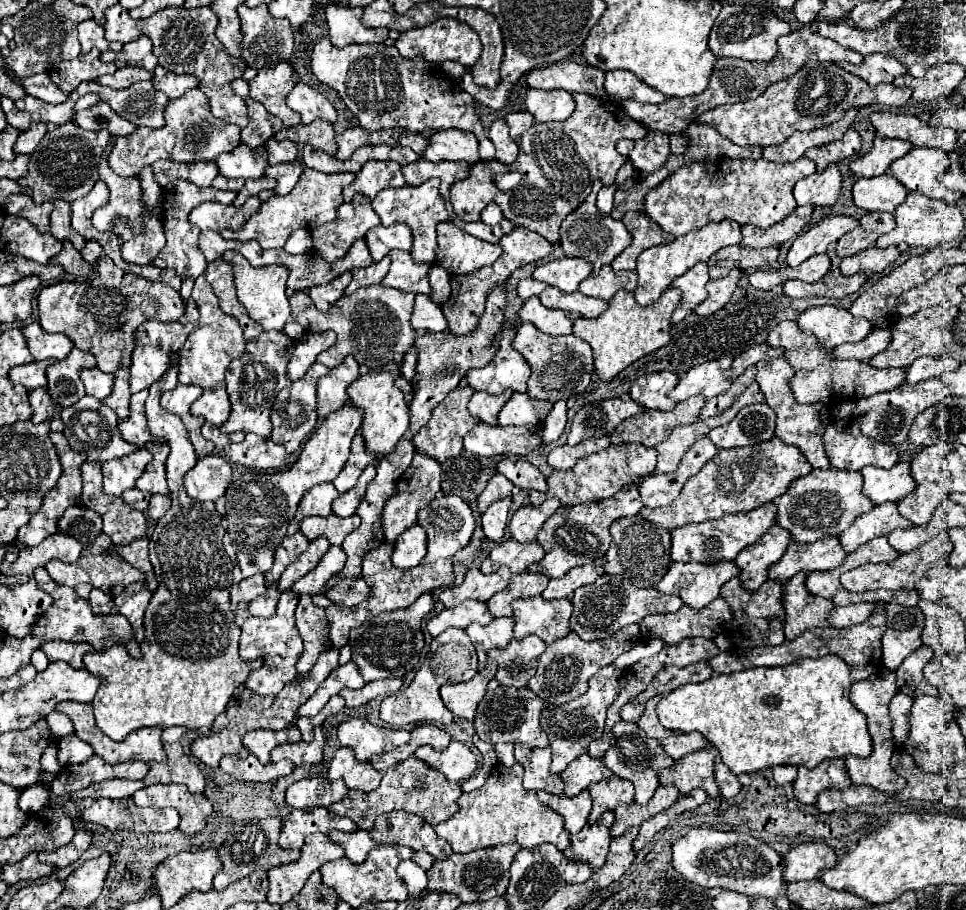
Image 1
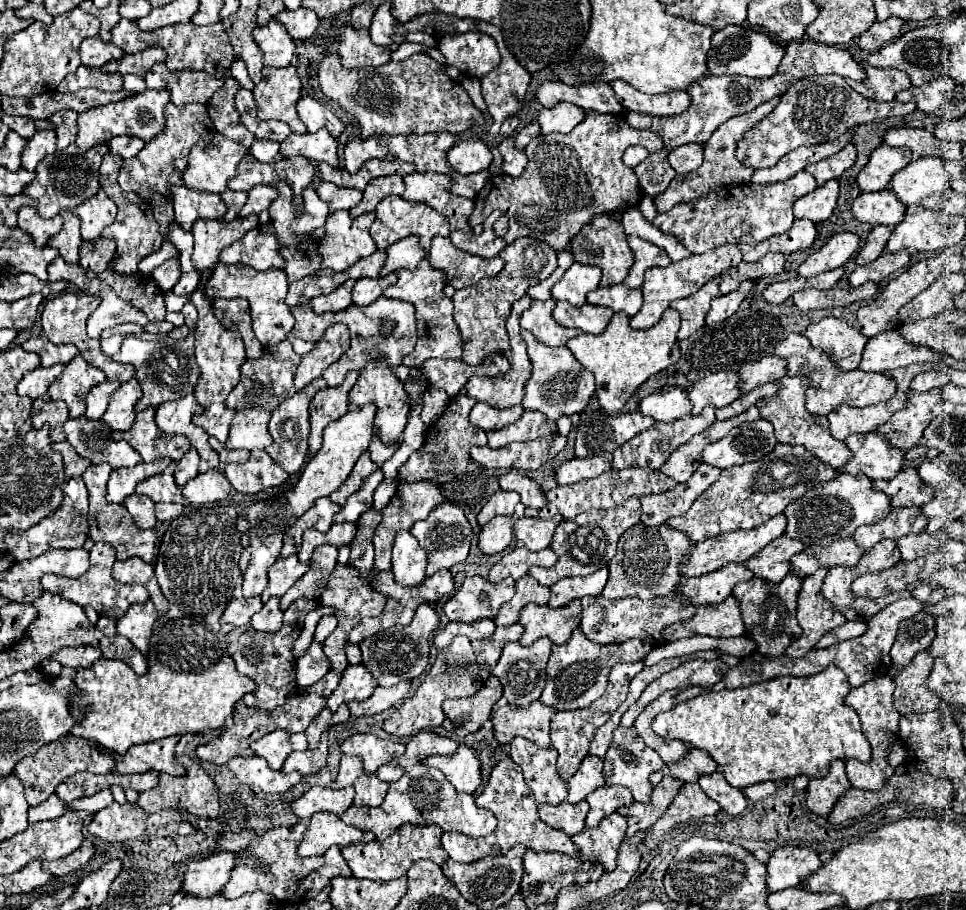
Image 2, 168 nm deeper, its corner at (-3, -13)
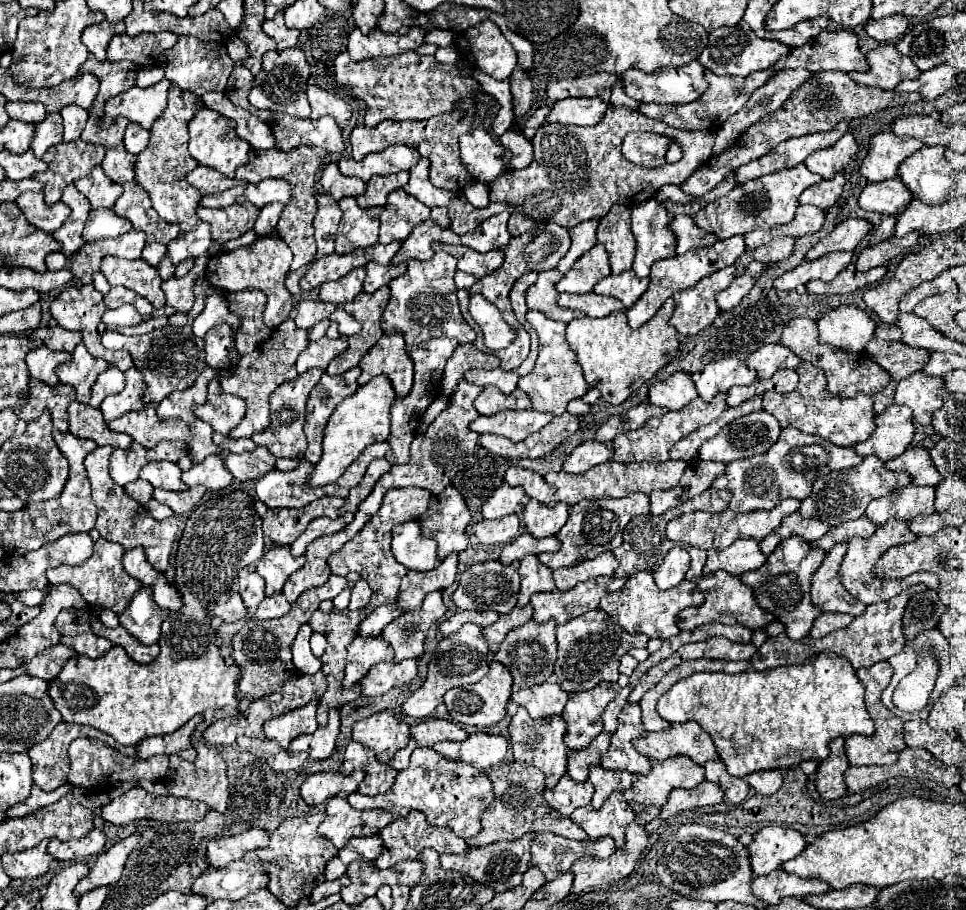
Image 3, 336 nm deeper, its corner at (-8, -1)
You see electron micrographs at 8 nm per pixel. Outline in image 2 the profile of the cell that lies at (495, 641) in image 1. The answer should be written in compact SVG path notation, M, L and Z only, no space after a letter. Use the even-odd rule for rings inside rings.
M519 623L509 625L509 627L497 627L495 633L489 639L473 641L473 651L477 655L477 663L481 667L481 679L487 679L497 665L497 659L501 657L501 649L509 641L519 641L523 635L523 627Z

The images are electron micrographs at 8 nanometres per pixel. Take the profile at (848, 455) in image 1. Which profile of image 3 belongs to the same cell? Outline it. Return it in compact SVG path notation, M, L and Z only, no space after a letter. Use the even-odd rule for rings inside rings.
M892 405L882 415L876 415L874 423L874 433L866 441L858 443L854 451L862 457L876 455L882 461L890 461L902 455L914 437L910 407Z

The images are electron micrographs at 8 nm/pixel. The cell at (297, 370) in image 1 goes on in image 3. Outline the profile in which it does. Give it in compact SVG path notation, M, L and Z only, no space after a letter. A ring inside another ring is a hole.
M322 337L322 339L310 343L302 351L302 355L296 361L296 369L298 369L298 373L304 373L304 371L308 371L312 367L326 369L328 363L336 355L340 355L342 351L346 351L346 347L348 347L346 339L328 339L328 337Z

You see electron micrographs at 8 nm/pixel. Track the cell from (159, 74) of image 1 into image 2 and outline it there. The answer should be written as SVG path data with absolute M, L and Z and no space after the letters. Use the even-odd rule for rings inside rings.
M157 63L151 67L149 77L153 89L167 89L171 93L171 103L187 105L201 103L207 105L217 89L223 87L221 75L209 75L205 71L177 71L171 73L165 63Z

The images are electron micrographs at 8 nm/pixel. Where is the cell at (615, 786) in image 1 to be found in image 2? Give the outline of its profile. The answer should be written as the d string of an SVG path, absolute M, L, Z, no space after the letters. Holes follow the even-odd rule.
M603 785L587 795L587 803L587 827L597 827L603 817L611 815L619 807L629 807L633 803L633 795L621 785Z

